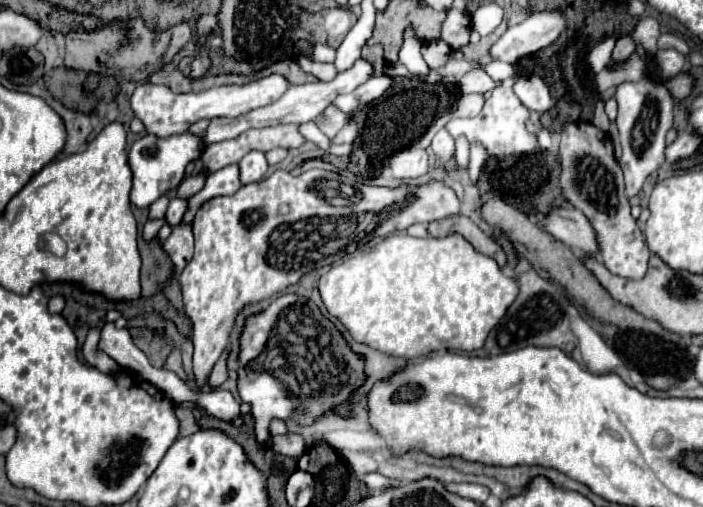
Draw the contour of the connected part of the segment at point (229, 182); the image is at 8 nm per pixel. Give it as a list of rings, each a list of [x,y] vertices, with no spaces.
[[[230,164],[230,166],[224,166],[218,172],[212,172],[206,178],[204,188],[190,198],[190,208],[188,208],[186,216],[184,216],[184,222],[192,222],[196,210],[206,200],[210,200],[214,196],[222,196],[222,194],[234,194],[234,192],[240,190],[240,186],[242,186],[242,182],[240,182],[240,168],[238,168],[238,164]]]

